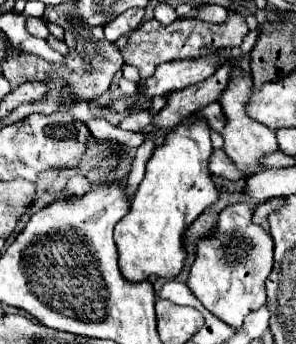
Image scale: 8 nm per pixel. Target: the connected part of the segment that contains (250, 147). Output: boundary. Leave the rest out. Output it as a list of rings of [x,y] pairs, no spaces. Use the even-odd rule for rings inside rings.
[[[243,57],[243,59],[235,59],[233,61],[237,65],[237,69],[241,69],[241,73],[235,73],[235,77],[231,79],[231,83],[227,85],[227,89],[223,91],[219,103],[223,107],[223,113],[227,117],[227,125],[223,129],[223,139],[225,139],[225,153],[227,157],[235,163],[237,169],[241,171],[249,171],[251,175],[259,173],[259,171],[265,171],[267,167],[259,161],[263,159],[265,155],[271,155],[271,153],[277,153],[279,151],[279,143],[277,143],[277,137],[275,137],[275,131],[271,131],[269,127],[257,123],[255,119],[251,119],[245,111],[245,103],[247,103],[247,97],[251,93],[251,77],[243,77],[243,73],[249,69],[249,57]]]

